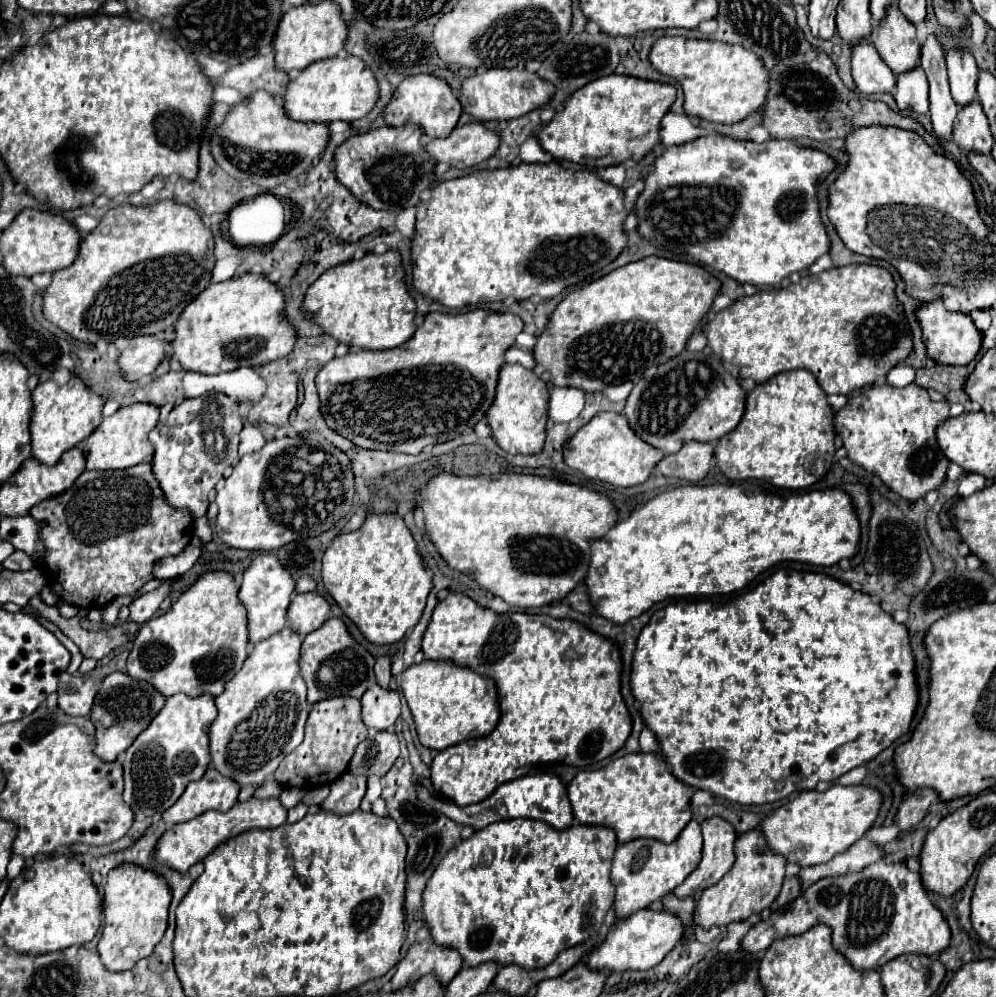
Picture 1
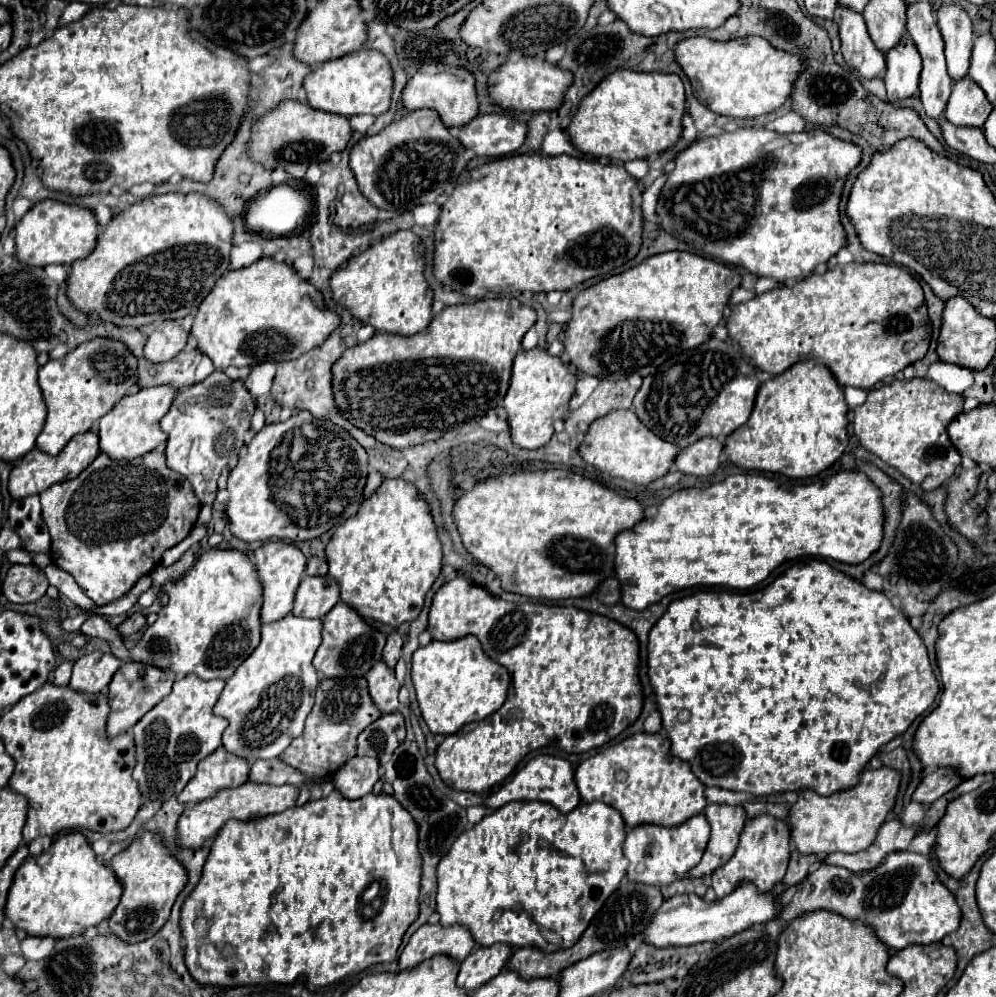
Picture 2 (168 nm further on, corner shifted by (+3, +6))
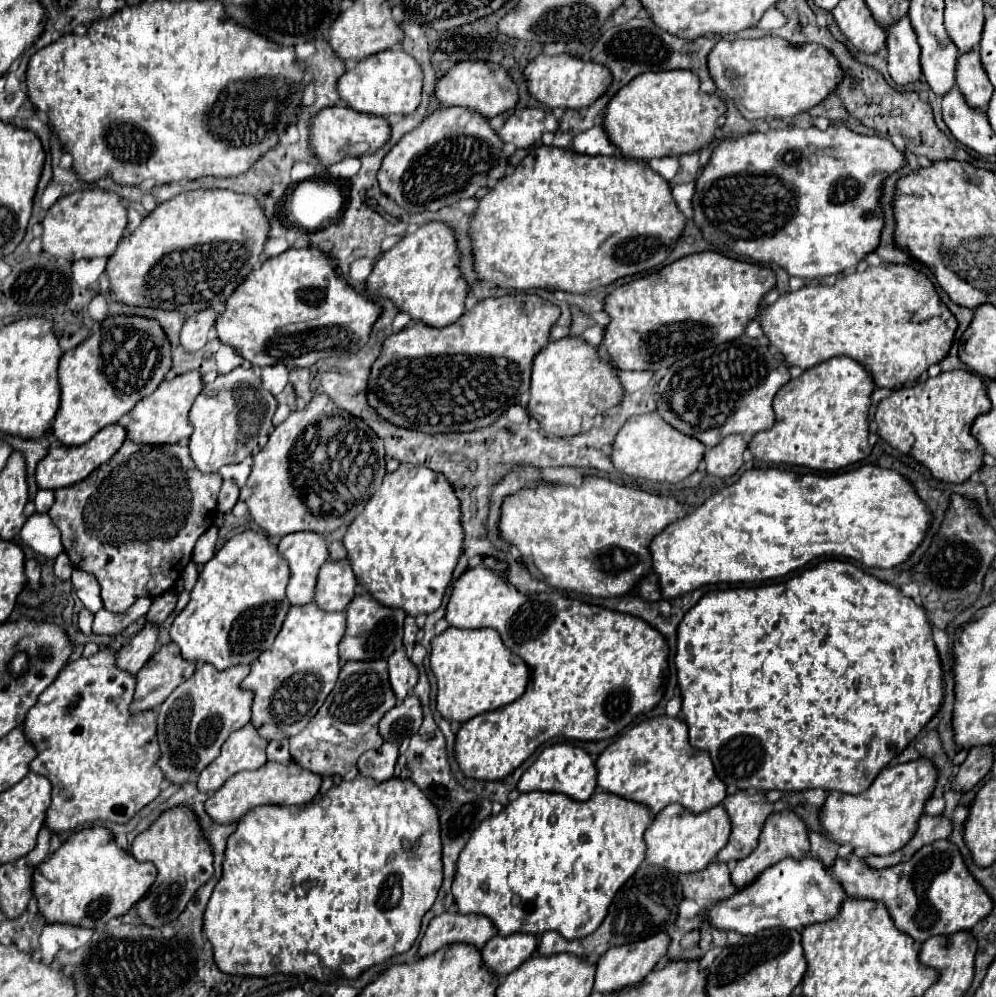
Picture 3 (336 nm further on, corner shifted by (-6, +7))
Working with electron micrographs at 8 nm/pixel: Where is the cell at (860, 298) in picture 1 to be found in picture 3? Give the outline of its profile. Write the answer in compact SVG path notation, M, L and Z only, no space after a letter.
M889 262L837 278L831 286L813 284L783 294L775 304L761 310L759 322L771 346L783 354L789 366L807 370L833 356L849 356L865 364L875 384L881 388L899 388L907 382L915 382L931 364L939 364L949 354L957 330L957 320L951 310L943 306L935 284L923 272L907 264Z

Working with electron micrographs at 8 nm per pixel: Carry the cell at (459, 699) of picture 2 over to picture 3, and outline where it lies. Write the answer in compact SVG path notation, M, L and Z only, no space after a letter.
M449 626L445 632L437 634L431 640L431 670L435 672L437 686L439 686L437 710L449 722L467 722L469 718L481 712L489 712L511 704L525 692L525 686L529 682L527 664L523 662L521 656L505 648L499 632L493 628L451 628Z

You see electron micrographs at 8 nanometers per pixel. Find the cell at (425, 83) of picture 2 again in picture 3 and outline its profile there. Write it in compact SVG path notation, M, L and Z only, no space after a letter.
M459 62L437 82L437 98L443 106L473 108L479 114L493 118L517 106L519 90L509 72L493 62Z

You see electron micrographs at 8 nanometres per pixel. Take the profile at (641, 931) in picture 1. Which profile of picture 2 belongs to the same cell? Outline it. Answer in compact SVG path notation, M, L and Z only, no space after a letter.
M744 883L736 887L730 895L718 901L702 901L696 895L676 895L666 899L658 911L654 911L652 921L642 931L642 941L664 949L678 945L694 945L702 941L718 941L724 937L732 937L754 923L768 923L776 917L778 909L774 907L776 897L772 893L758 893L752 883Z

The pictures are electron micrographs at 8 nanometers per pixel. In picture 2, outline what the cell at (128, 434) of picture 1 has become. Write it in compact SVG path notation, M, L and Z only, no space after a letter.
M170 385L148 387L140 389L134 395L126 395L98 421L98 437L100 437L100 451L106 453L110 459L134 459L140 457L166 441L166 435L160 431L158 421L164 417L172 405L176 389Z

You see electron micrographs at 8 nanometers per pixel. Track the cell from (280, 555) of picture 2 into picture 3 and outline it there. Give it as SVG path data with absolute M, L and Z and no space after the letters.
M293 532L281 538L279 552L289 562L291 580L287 598L293 606L303 606L313 600L317 572L329 560L325 536L313 532Z

